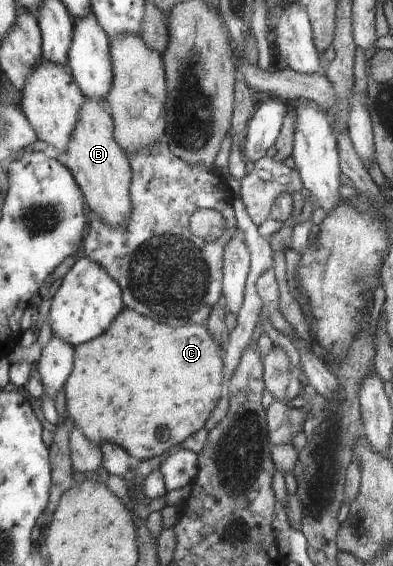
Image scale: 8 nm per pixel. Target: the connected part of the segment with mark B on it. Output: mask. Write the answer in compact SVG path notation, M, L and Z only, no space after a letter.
M84 97L83 102L84 111L80 111L79 115L80 127L76 127L76 135L73 135L72 147L67 147L68 151L65 151L65 166L71 168L72 175L75 175L76 183L83 188L90 211L99 215L106 223L119 226L126 223L131 215L130 187L134 173L131 171L130 157L115 139L115 122L106 106L106 101L102 98Z

